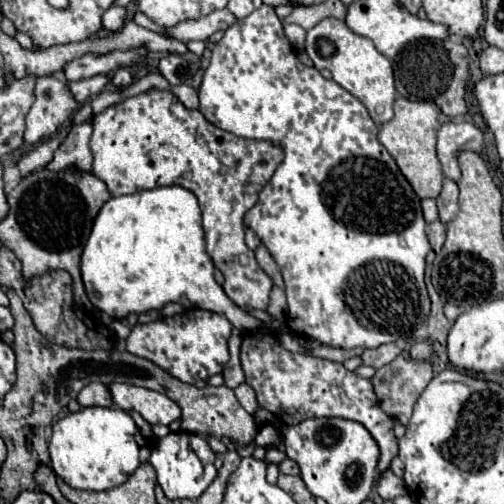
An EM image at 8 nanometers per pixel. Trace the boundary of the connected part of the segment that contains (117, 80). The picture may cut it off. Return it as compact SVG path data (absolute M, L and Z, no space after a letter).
M120 68L120 70L116 70L114 72L114 76L112 76L112 80L110 80L116 88L124 88L124 86L130 86L132 84L132 76L130 76L130 72L126 70L126 68Z

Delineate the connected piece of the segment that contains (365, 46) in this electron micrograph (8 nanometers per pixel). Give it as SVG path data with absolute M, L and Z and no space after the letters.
M324 18L314 28L308 30L306 54L312 58L318 70L322 68L330 70L332 78L368 108L376 124L384 124L392 118L392 106L396 98L392 62L374 48L374 42L370 38L354 34L344 20Z

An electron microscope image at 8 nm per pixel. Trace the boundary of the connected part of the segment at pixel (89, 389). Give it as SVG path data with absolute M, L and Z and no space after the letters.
M92 382L92 384L84 386L76 400L80 406L112 406L108 386L100 384L100 382Z

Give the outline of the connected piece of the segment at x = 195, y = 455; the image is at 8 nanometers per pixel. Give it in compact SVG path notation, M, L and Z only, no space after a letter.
M170 432L168 436L158 438L156 448L152 450L152 456L150 456L150 464L156 470L158 484L162 486L166 498L170 500L182 500L182 498L196 500L216 478L212 448L202 436L190 434L190 432Z

